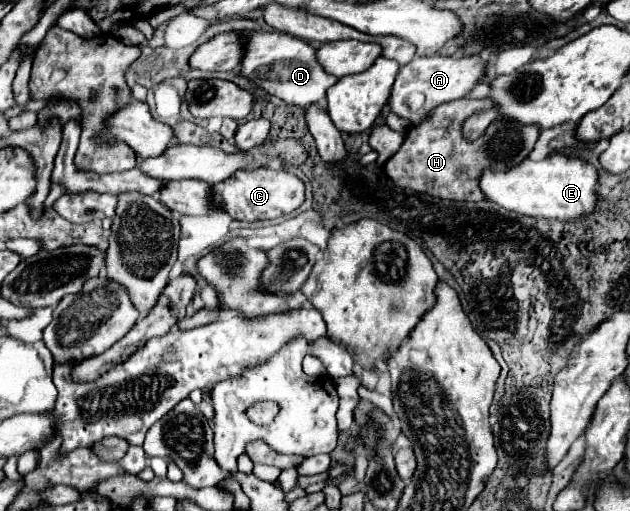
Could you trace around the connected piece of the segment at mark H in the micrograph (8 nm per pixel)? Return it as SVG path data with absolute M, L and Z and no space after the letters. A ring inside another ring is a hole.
M457 99L433 109L431 117L419 125L413 125L405 133L405 141L399 151L383 165L385 175L399 187L411 189L417 193L429 193L439 199L453 201L481 201L485 195L481 193L479 179L485 169L505 171L513 165L519 165L533 151L535 141L539 137L537 125L521 125L515 121L499 119L495 121L485 137L477 141L467 141L461 135L461 125L465 117L473 113L493 109L493 101L489 99Z

